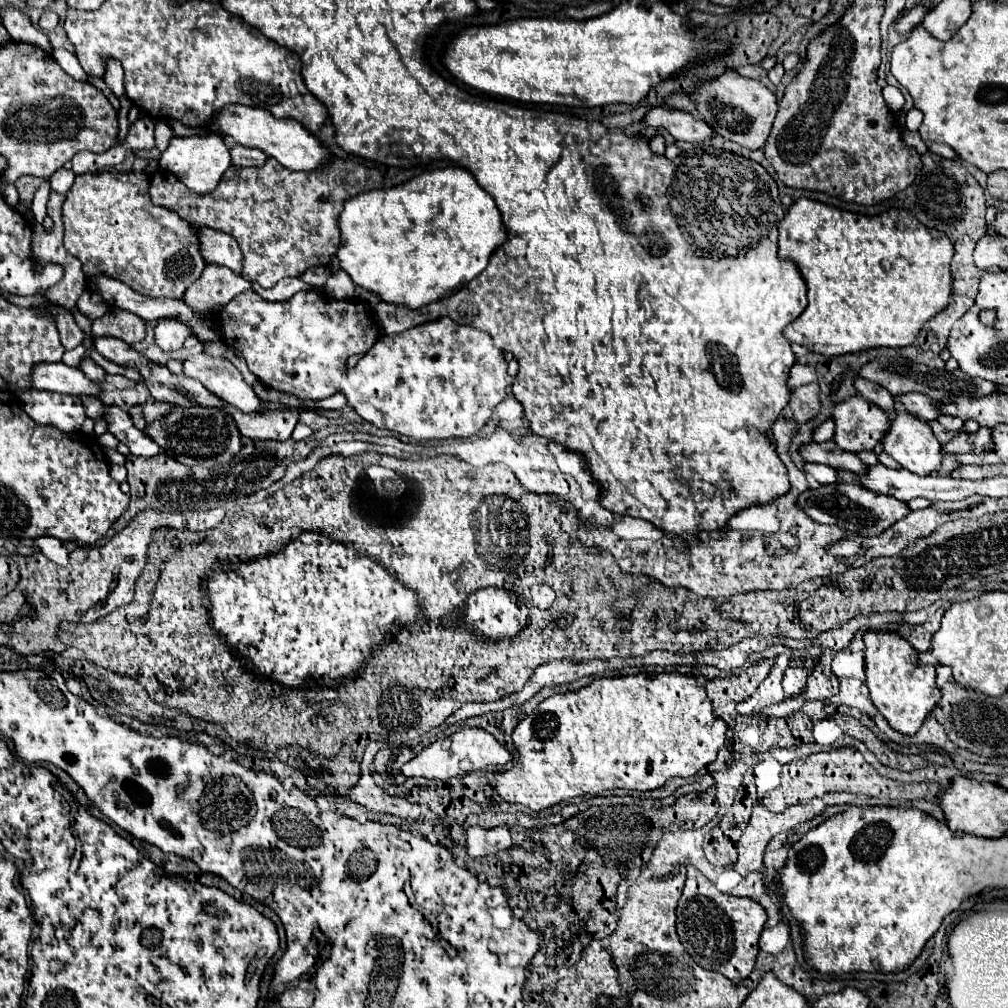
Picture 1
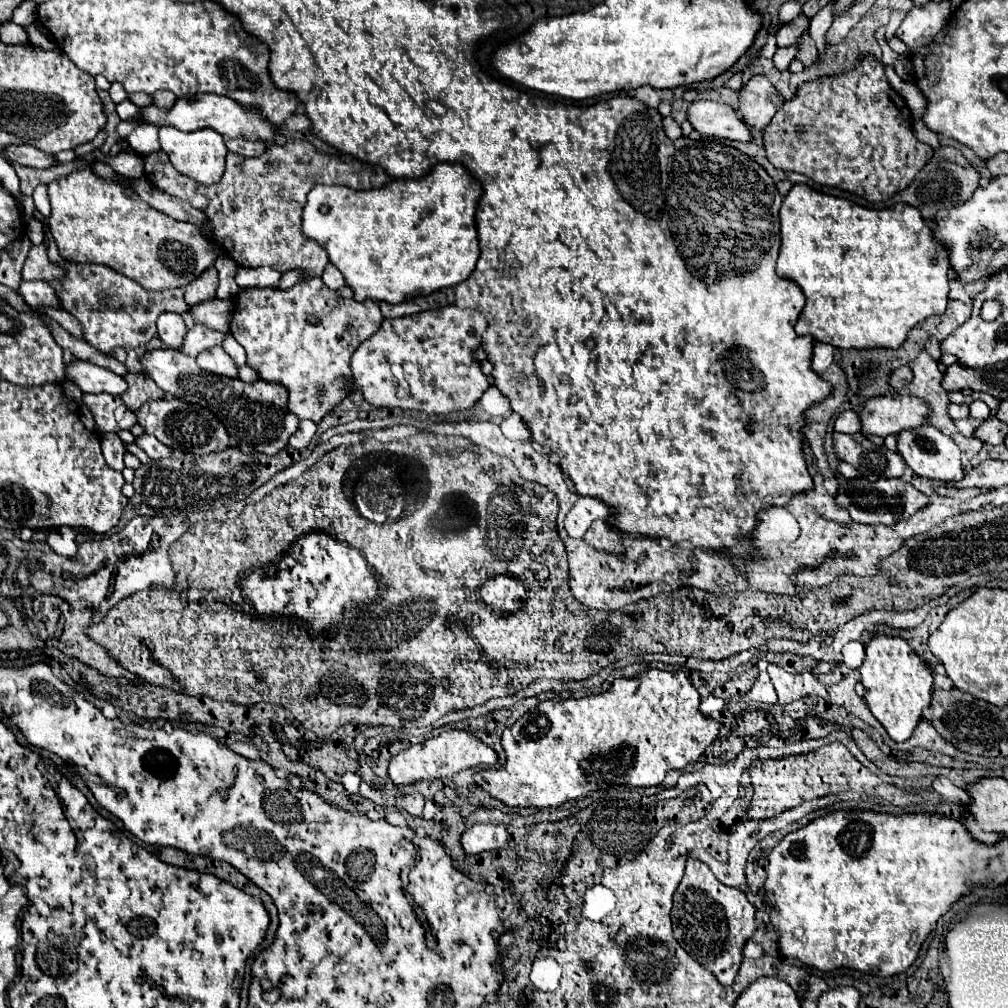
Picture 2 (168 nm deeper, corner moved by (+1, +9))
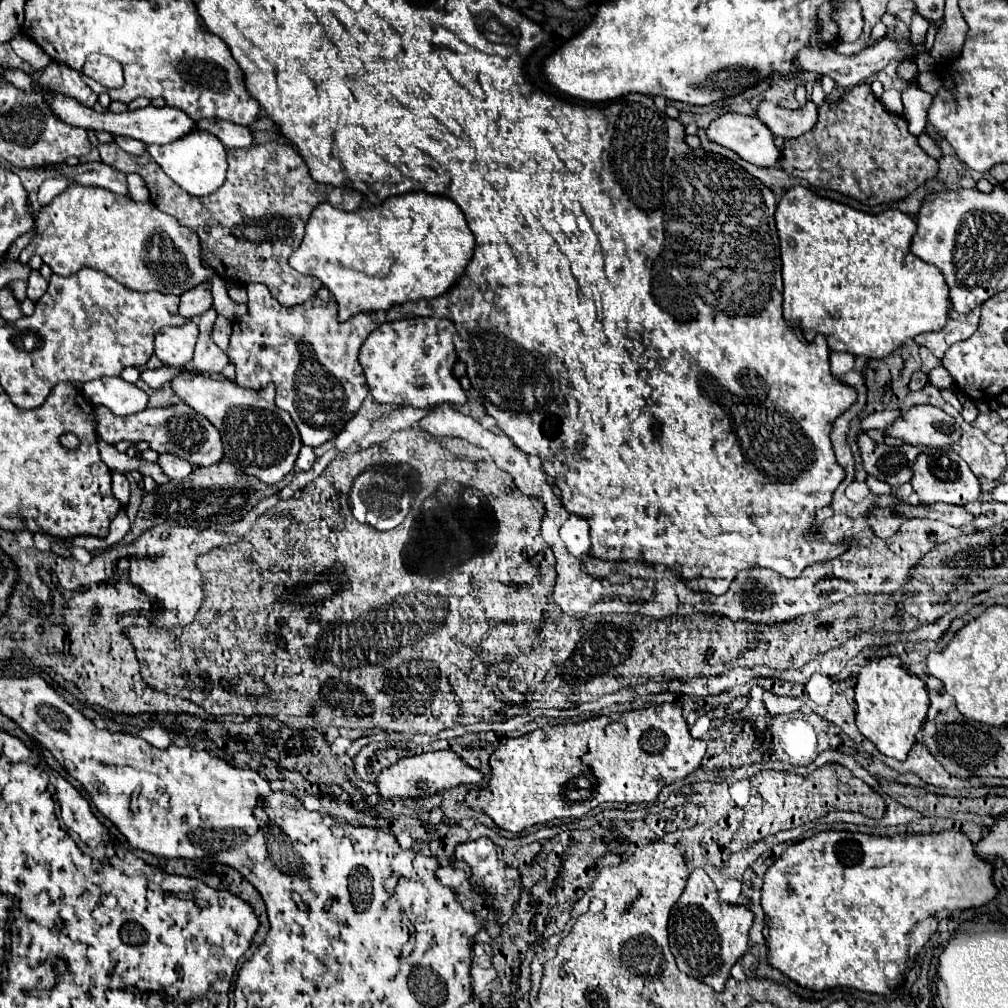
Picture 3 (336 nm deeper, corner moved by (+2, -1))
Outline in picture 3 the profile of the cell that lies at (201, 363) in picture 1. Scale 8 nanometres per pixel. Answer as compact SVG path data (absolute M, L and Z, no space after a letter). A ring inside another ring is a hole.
M208 310L200 316L200 336L198 336L198 342L196 342L196 350L194 350L194 358L192 358L192 366L200 372L208 372L208 374L216 374L216 372L222 372L224 366L228 364L228 356L218 350L218 346L212 342L210 338L210 330L212 330L212 324L216 320L216 310Z

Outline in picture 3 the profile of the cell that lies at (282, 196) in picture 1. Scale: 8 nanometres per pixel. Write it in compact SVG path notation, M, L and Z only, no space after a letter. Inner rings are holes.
M114 142L100 144L98 150L104 164L124 174L140 174L150 190L150 200L162 212L174 216L182 226L198 234L204 262L212 266L218 276L242 286L260 282L268 286L270 294L284 306L308 302L322 286L320 280L300 274L288 264L290 254L302 242L312 208L320 202L330 202L338 210L356 210L364 200L364 196L352 188L336 188L316 182L300 152L282 142L256 144L252 150L228 150L226 182L208 196L186 194L186 190L176 186L176 182L164 174L148 152L132 156Z

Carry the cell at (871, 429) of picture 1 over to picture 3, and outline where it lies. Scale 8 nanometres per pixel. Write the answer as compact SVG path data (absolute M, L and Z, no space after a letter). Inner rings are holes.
M918 404L884 428L884 436L904 440L912 446L950 446L950 442L960 438L960 426L940 408Z

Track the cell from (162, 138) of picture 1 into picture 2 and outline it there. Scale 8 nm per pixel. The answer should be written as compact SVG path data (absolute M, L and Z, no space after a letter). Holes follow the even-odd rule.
M141 124L141 126L137 126L127 136L127 142L139 154L149 154L149 152L155 152L155 150L161 148L159 140L157 140L157 126L153 126L153 124Z

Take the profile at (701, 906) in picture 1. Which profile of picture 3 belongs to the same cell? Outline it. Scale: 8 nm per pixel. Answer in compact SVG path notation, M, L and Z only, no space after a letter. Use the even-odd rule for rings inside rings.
M692 868L688 884L672 908L670 914L670 948L678 962L678 968L708 984L716 992L724 990L724 984L730 976L730 968L744 956L748 950L750 928L754 916L746 906L726 904L718 896L718 888L702 868Z

